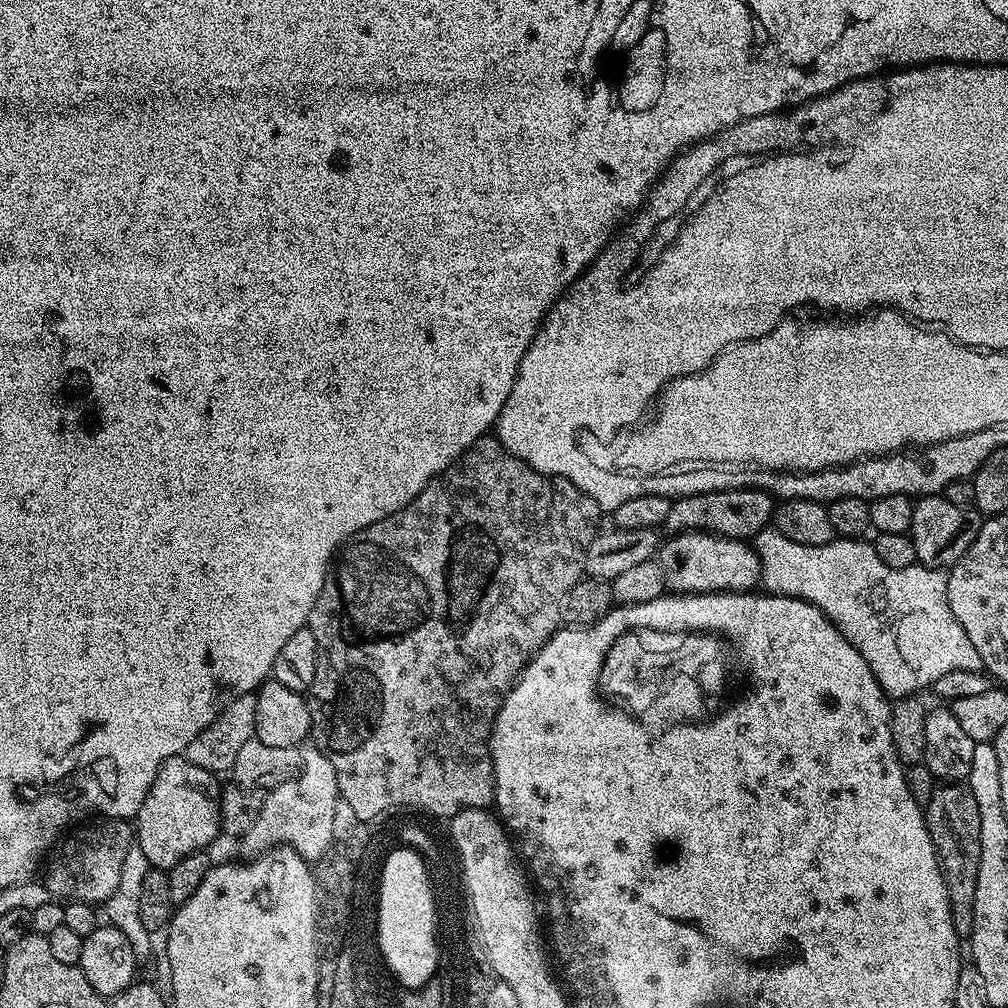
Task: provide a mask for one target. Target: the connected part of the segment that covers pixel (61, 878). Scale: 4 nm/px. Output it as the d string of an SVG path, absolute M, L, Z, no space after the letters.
M100 818L77 827L59 841L58 847L43 865L42 884L47 895L64 902L77 900L93 906L103 905L110 894L118 890L118 878L122 878L122 862L126 862L126 854L132 847L134 828L129 821Z

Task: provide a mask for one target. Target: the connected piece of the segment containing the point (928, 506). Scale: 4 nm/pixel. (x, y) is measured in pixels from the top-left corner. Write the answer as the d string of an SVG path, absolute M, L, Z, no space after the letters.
M944 494L922 496L913 503L910 535L917 561L925 568L951 570L960 561L962 554L970 550L974 538L978 538L978 530L982 523L981 513L975 507L963 508L946 497Z

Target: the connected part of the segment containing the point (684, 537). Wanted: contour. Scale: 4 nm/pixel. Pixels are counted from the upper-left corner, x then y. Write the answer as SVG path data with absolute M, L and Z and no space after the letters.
M677 532L669 535L658 549L664 587L672 594L690 592L739 592L760 584L762 565L751 543L713 536L710 532Z

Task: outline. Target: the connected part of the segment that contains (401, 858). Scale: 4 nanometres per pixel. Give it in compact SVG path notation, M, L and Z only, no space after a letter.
M396 846L396 854L391 857L382 891L382 947L388 951L389 962L402 974L399 980L420 984L420 980L425 980L428 972L432 972L436 961L436 948L432 948L432 900L429 899L428 884L424 880L426 866L424 858L413 848Z

